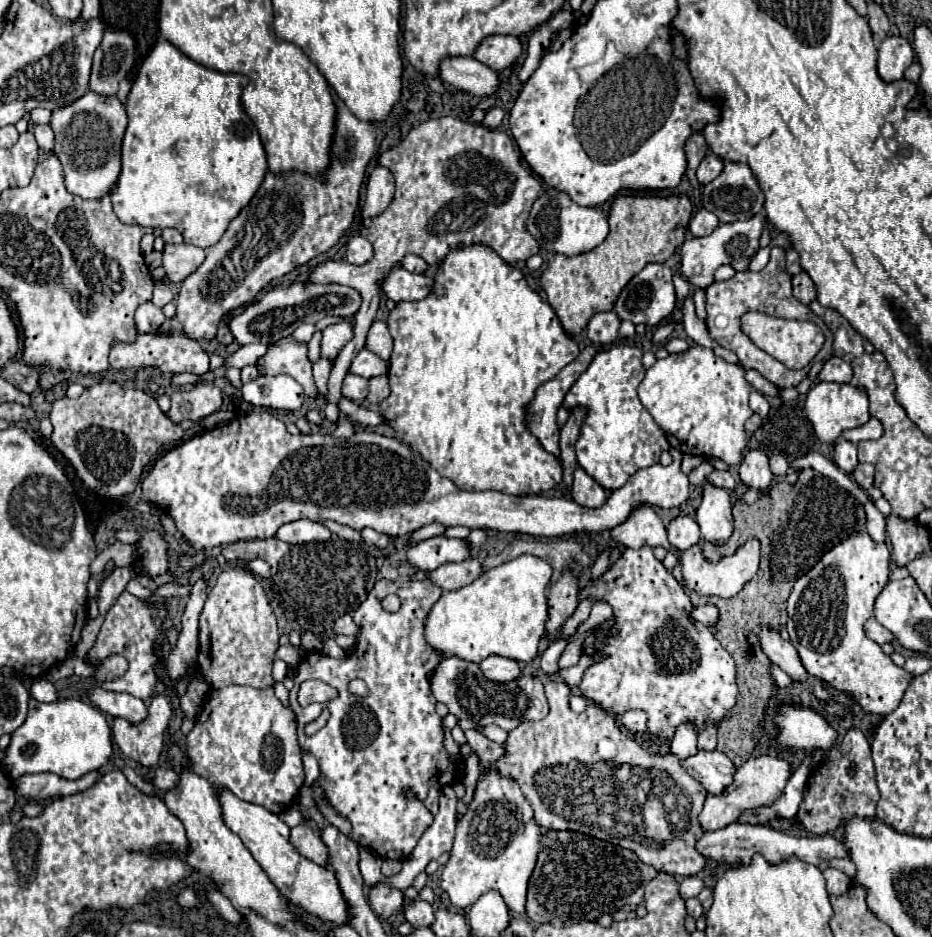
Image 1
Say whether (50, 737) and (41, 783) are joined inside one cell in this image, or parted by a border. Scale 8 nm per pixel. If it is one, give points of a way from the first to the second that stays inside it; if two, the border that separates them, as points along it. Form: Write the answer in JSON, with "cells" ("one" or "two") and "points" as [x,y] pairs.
{"cells":"two","points":[[14,782],[24,774],[52,772],[52,774],[57,774],[68,780],[78,780],[78,778],[82,778],[88,772],[98,771]]}

